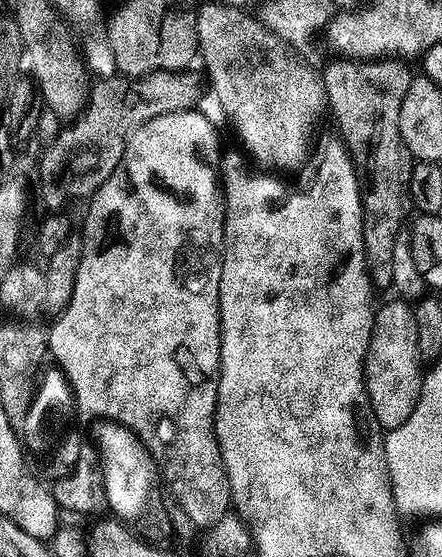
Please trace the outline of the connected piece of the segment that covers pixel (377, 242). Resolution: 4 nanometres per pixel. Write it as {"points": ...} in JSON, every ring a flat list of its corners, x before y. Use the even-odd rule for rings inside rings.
{"points":[[399,57,372,59,334,60,321,74,329,115,339,126,339,135,344,139,345,150,351,156,359,177,359,190,363,202,363,240,367,254,367,274,376,288,390,288,393,277,393,245,395,238,408,222,407,210,412,210,411,169,413,160,407,146,401,141,399,118,405,93,413,72]]}

